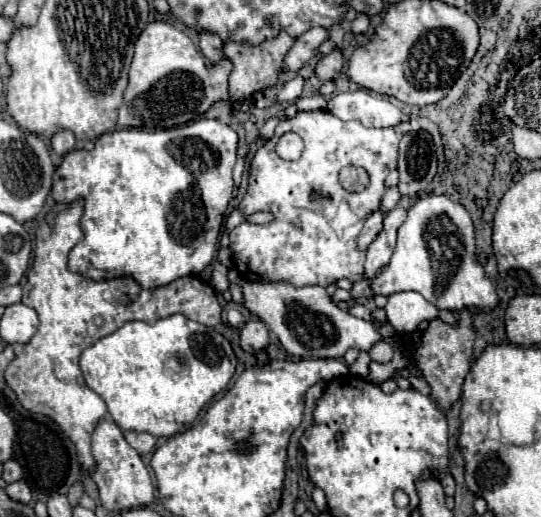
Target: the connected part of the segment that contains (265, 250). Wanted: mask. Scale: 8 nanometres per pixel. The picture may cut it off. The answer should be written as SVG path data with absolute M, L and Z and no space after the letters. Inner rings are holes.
M327 110L315 112L297 112L293 118L281 120L277 124L275 136L267 140L251 160L249 186L239 204L239 210L249 216L255 212L271 212L273 220L269 224L249 224L241 222L229 234L229 248L233 252L233 262L239 276L247 282L289 282L293 286L329 286L339 278L349 278L353 282L363 278L365 252L357 250L357 236L363 228L363 222L369 214L379 208L379 202L385 194L385 178L391 170L397 168L397 146L401 136L393 128L365 128L357 120L343 122ZM285 132L295 132L303 138L305 150L303 156L295 162L287 162L275 154L275 144ZM345 164L359 164L369 172L369 186L363 192L347 192L341 188L337 176Z

